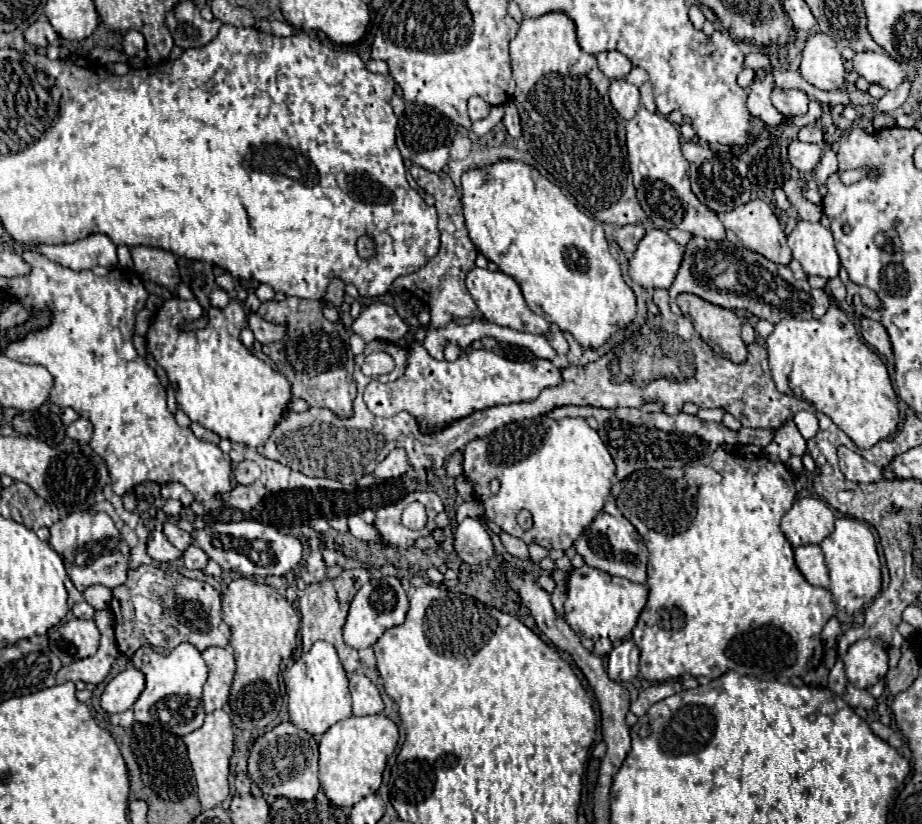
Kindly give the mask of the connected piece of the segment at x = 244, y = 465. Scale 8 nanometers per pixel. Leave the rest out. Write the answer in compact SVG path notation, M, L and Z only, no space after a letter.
M244 460L235 466L233 474L239 484L250 485L260 477L262 473L260 468L258 466L255 467L250 463L251 462L248 460Z

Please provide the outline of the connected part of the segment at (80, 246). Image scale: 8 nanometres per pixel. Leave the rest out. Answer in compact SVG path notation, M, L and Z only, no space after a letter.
M92 234L84 240L62 246L36 246L46 258L72 270L92 270L94 264L116 268L116 244L104 234Z

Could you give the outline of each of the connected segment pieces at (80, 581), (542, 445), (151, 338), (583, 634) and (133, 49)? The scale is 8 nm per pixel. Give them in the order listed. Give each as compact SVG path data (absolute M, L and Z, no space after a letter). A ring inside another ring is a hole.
M74 512L64 520L58 520L50 528L50 546L62 556L64 568L72 580L72 584L84 592L90 586L102 584L106 588L116 588L126 582L128 562L130 562L130 546L124 542L120 530L112 522L112 518L104 512Z
M546 418L546 422L528 420L528 426L512 424L510 428L500 428L488 438L472 440L464 448L464 476L472 480L476 498L484 504L486 516L494 520L504 532L524 540L526 544L536 542L548 550L568 550L574 540L584 532L584 528L594 520L594 516L604 508L604 500L610 494L612 480L616 476L616 464L600 440L598 432L592 430L584 418ZM492 478L500 480L500 492L494 496L488 488ZM520 510L528 510L534 518L532 530L524 532L516 516Z
M172 298L156 312L148 330L148 350L176 386L176 402L192 422L202 424L220 438L258 448L280 424L294 396L288 380L252 356L240 342L238 334L244 324L246 312L238 302L204 312L196 300ZM204 316L206 326L194 328L194 322Z
M584 564L582 568L572 570L568 576L564 618L580 636L582 644L593 652L594 644L600 636L608 636L612 642L618 642L632 632L642 608L646 606L646 598L648 598L648 588L644 584L610 576L606 572L588 568Z
M128 30L122 38L122 48L128 56L136 56L140 50L144 50L144 36L138 30Z

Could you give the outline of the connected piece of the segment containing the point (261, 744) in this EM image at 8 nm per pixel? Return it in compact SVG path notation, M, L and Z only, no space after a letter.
M282 722L274 730L256 738L248 758L248 774L258 788L268 796L286 796L290 800L314 800L318 780L318 744L316 740L296 728L292 722Z

